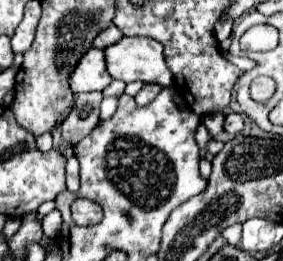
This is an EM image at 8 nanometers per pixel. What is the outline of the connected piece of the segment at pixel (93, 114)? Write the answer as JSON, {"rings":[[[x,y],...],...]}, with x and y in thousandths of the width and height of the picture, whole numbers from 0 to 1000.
{"rings":[[[360,352],[269,360],[254,429],[212,475],[219,521],[240,552],[283,544],[297,521],[311,521],[346,483],[346,467],[353,467],[353,391],[360,391]]]}

